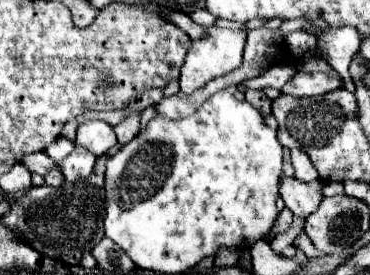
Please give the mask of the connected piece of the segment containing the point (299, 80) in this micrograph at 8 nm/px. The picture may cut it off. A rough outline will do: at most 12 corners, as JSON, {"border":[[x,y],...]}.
{"border":[[297,71],[281,89],[315,97],[343,87],[341,75]]}

